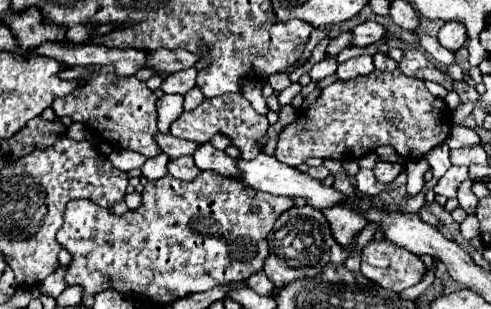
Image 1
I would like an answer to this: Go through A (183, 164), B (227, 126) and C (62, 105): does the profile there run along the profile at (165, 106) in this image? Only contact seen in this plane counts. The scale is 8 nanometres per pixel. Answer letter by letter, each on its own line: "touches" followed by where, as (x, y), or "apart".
A: apart
B: touches (174, 120)
C: touches (157, 115)

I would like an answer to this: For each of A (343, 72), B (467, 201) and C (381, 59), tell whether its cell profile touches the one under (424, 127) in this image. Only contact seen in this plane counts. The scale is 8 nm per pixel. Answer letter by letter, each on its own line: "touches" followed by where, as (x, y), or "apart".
A: touches (357, 76)
B: apart
C: touches (386, 70)

